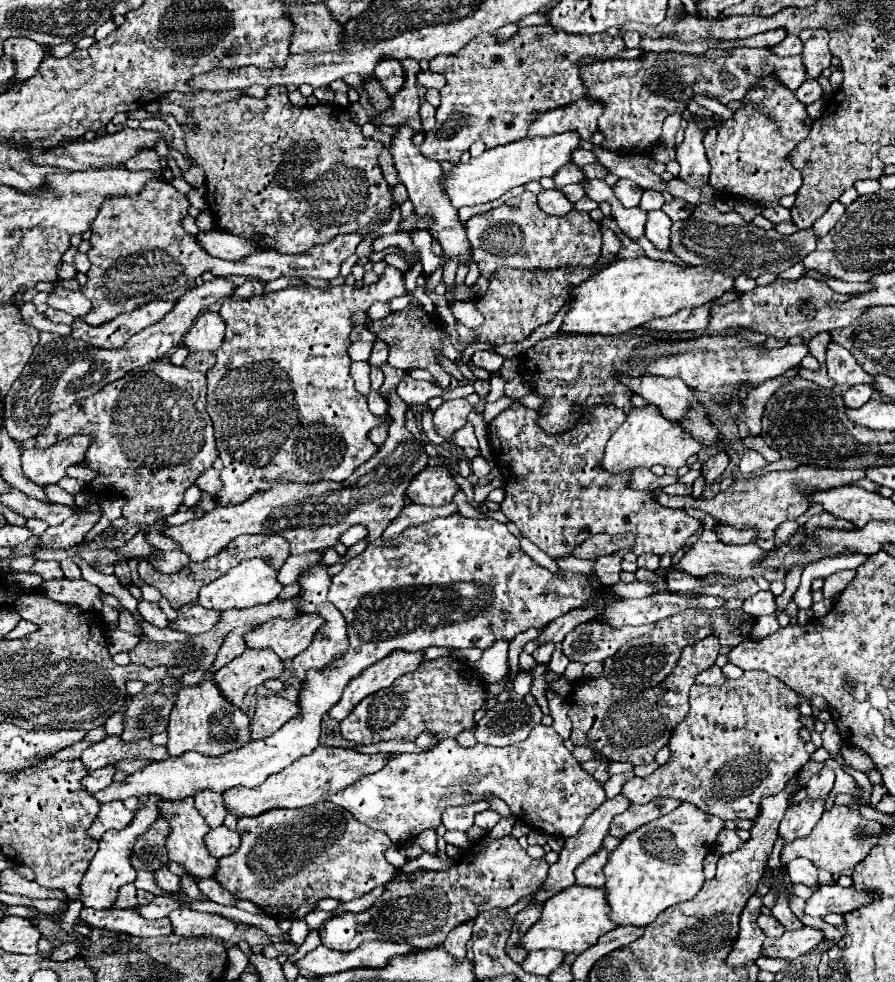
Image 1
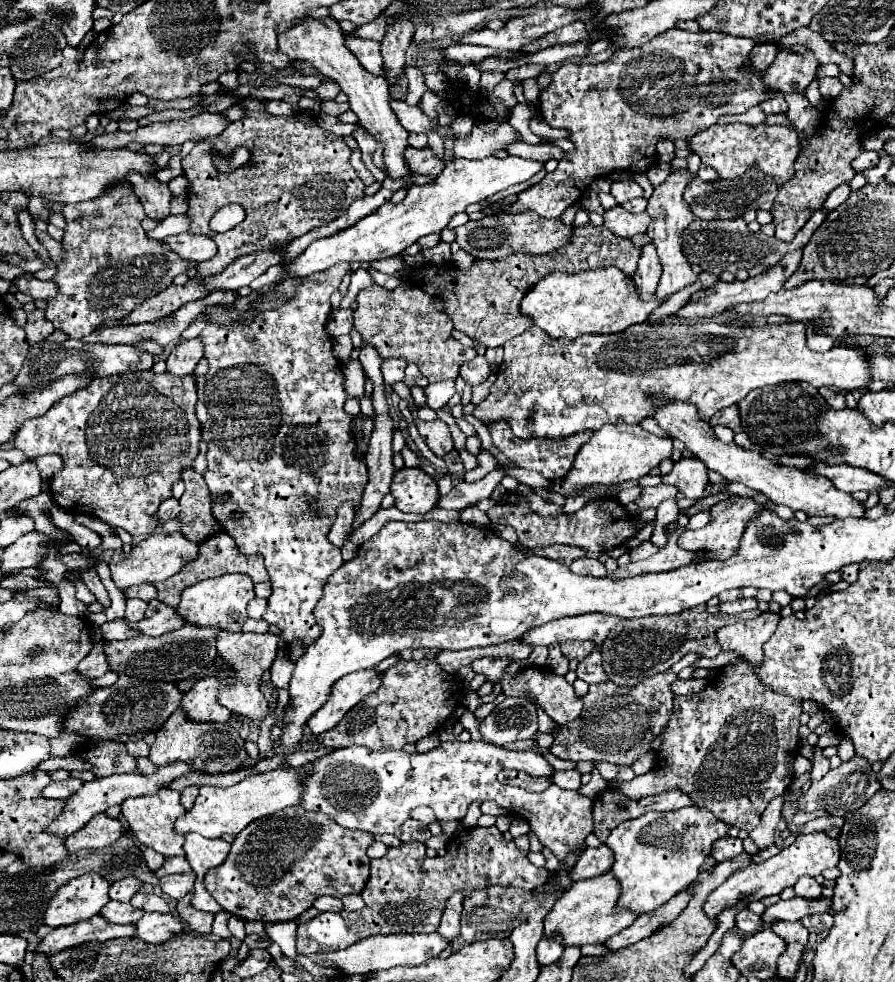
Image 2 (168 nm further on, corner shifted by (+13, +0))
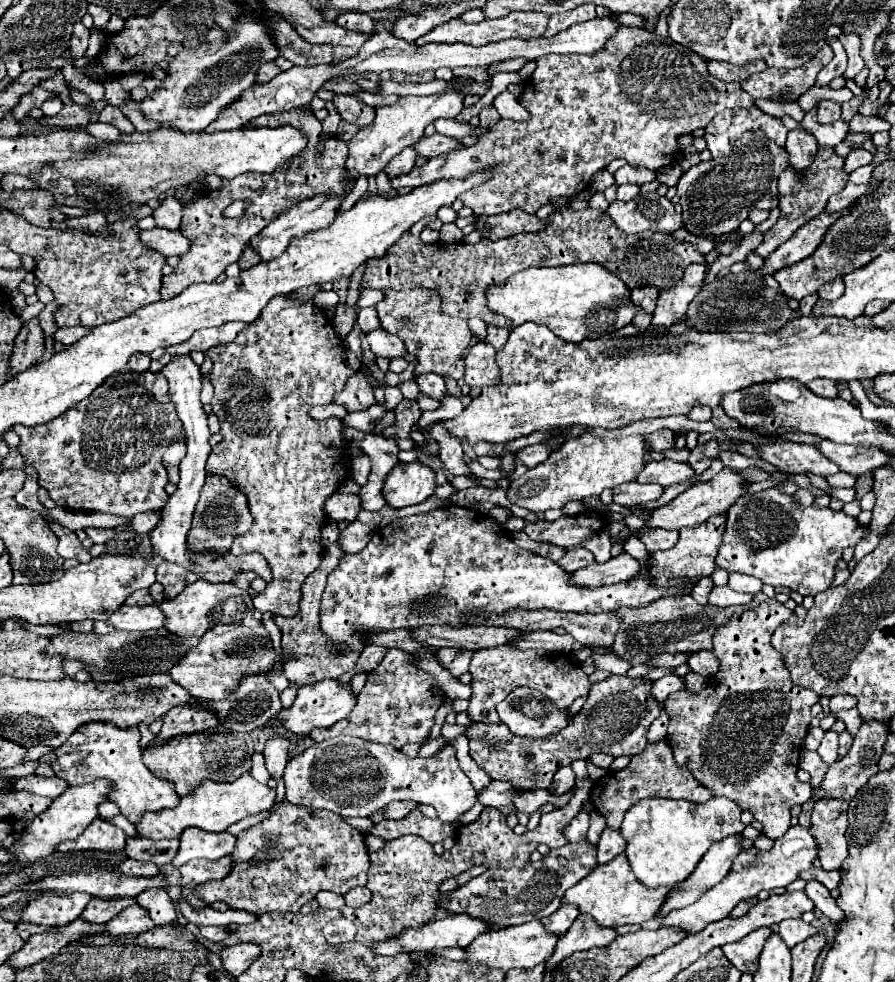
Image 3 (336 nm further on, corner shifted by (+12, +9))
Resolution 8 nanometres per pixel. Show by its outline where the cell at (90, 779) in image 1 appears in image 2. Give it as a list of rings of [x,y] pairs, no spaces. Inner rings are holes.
[[[69,777],[69,779],[53,781],[51,785],[47,785],[47,787],[43,789],[43,795],[45,795],[45,797],[53,797],[53,799],[67,799],[67,797],[71,797],[75,791],[79,791],[81,787],[83,787],[83,781],[81,781],[81,779]]]

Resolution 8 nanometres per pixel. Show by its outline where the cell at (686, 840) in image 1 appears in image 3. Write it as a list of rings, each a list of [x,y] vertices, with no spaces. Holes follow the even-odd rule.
[[[668,798],[640,800],[626,812],[620,828],[628,842],[626,856],[636,878],[648,888],[686,880],[712,842],[718,842],[730,834],[740,834],[744,830],[740,814],[742,808],[728,798],[712,798],[704,804]]]

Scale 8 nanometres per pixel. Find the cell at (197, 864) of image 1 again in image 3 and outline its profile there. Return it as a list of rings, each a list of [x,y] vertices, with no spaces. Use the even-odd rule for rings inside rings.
[[[88,722],[82,724],[62,746],[58,746],[54,754],[56,760],[50,762],[50,768],[70,786],[82,786],[96,778],[110,780],[112,790],[108,792],[108,800],[114,802],[120,808],[122,816],[126,816],[132,824],[136,824],[146,810],[176,808],[180,802],[178,794],[172,792],[172,784],[154,776],[142,762],[138,728],[122,730],[106,722]]]

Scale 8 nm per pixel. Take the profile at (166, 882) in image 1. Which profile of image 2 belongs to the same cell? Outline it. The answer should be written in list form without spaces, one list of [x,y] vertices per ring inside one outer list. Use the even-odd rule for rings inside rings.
[[[187,873],[187,875],[167,875],[161,879],[159,887],[163,893],[167,893],[169,897],[173,899],[181,899],[185,897],[185,893],[189,893],[193,889],[193,881],[195,881],[195,875],[193,873]]]

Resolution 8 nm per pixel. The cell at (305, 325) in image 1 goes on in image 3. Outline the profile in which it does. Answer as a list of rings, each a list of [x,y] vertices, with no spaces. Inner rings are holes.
[[[286,296],[272,298],[260,318],[250,328],[238,332],[234,342],[218,344],[210,350],[214,362],[210,372],[214,386],[212,412],[220,420],[224,438],[212,448],[206,472],[226,476],[248,496],[254,526],[234,540],[232,554],[258,552],[272,568],[272,582],[252,598],[254,608],[260,612],[294,616],[302,596],[300,586],[320,566],[324,556],[320,540],[324,504],[348,478],[350,458],[346,456],[348,444],[342,438],[342,420],[330,418],[316,422],[308,416],[308,410],[316,404],[330,404],[348,382],[348,376],[352,376],[354,370],[344,362],[344,350],[344,340],[336,336],[330,320],[324,318],[324,310],[312,300],[290,300]]]

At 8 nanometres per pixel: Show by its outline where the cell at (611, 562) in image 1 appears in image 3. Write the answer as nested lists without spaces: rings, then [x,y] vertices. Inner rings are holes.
[[[572,548],[558,562],[560,562],[560,568],[564,568],[566,572],[572,574],[572,572],[576,572],[588,564],[594,564],[596,560],[594,560],[594,554],[588,552],[586,548]]]

